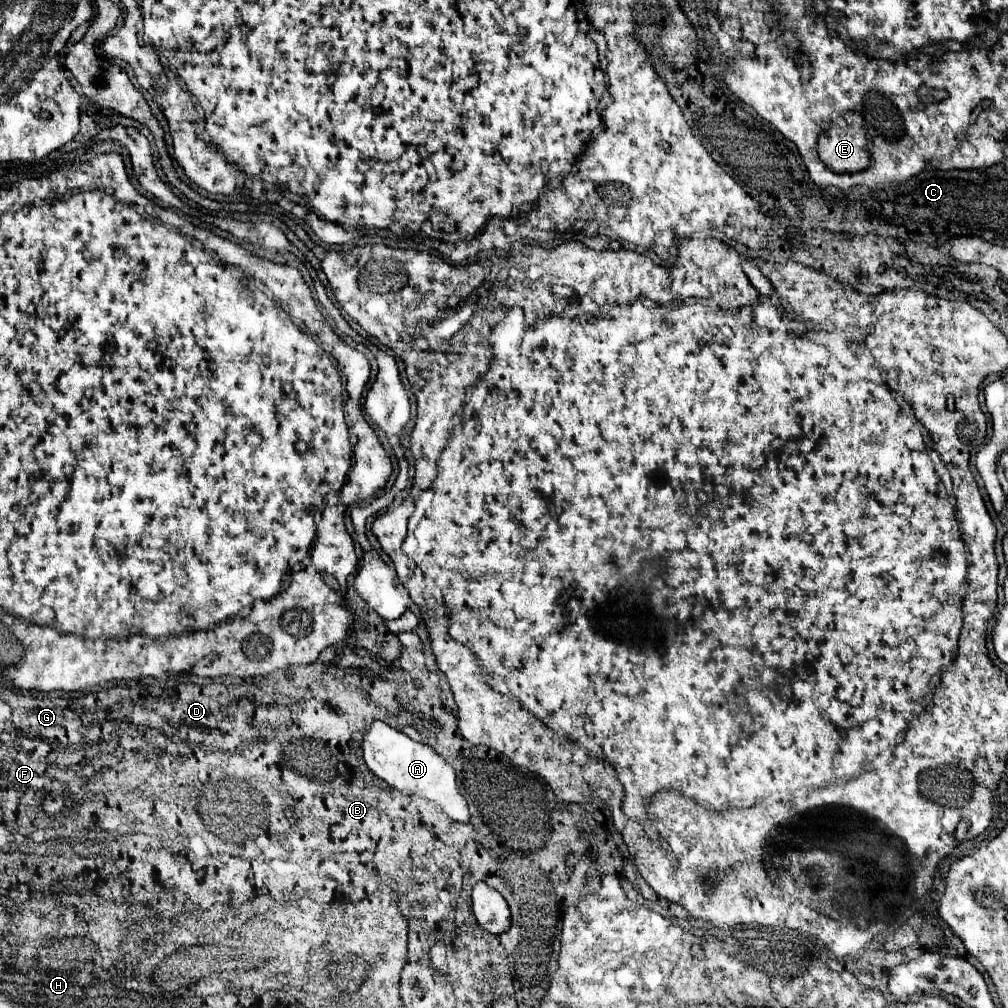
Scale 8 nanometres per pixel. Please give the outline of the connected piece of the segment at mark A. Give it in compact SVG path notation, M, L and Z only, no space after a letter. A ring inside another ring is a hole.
M372 721L370 729L362 737L362 757L364 757L364 763L368 765L368 769L376 777L386 781L390 787L436 803L448 817L452 817L456 821L462 821L462 823L470 821L466 801L458 793L454 769L432 747L412 741L408 735L392 729L390 725L386 725L382 721Z

